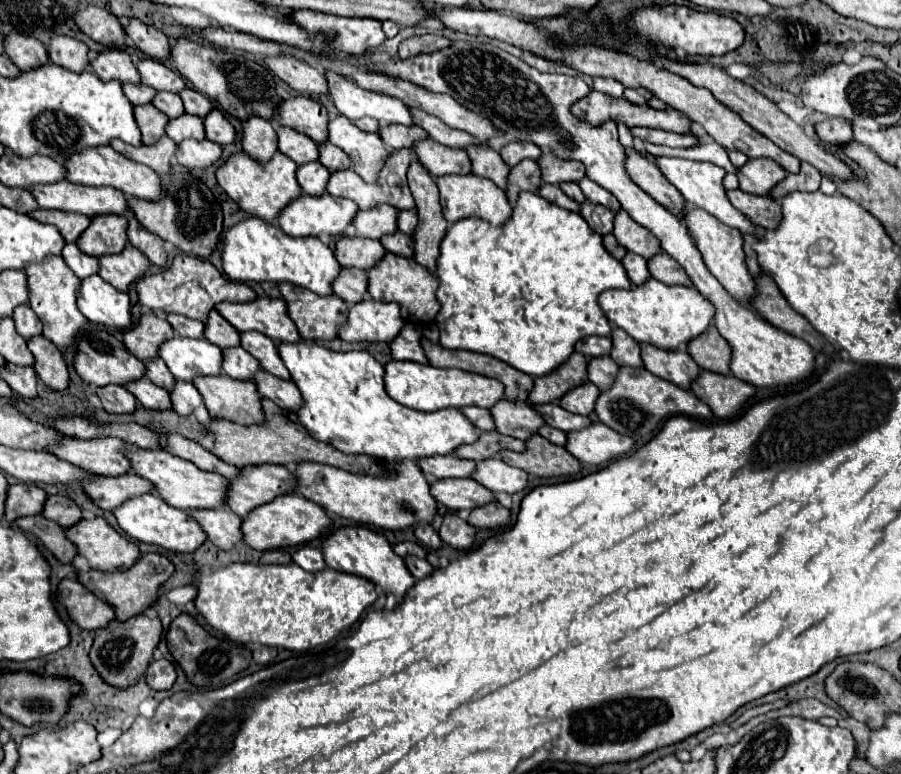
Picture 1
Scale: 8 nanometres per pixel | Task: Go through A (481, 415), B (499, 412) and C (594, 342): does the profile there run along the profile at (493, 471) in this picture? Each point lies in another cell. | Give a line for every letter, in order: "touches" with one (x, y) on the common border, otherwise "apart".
A: apart
B: apart
C: apart

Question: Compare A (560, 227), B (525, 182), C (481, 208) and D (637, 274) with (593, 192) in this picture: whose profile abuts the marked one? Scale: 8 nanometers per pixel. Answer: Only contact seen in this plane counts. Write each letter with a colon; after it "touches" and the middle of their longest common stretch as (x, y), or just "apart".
A: apart
B: apart
C: apart
D: apart

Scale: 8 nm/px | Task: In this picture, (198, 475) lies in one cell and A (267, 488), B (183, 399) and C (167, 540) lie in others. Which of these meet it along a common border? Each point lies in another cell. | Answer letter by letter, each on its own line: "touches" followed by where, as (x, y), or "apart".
A: touches (227, 492)
B: apart
C: touches (168, 503)

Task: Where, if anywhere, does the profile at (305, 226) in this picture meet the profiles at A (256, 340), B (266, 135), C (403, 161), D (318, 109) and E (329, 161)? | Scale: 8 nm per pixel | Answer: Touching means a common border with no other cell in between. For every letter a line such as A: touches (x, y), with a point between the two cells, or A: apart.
A: apart
B: apart
C: touches (344, 197)
D: apart
E: apart

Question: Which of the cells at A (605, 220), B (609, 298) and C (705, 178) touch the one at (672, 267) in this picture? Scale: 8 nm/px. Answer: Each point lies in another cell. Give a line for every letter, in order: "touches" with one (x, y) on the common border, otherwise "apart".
A: apart
B: touches (670, 284)
C: apart

